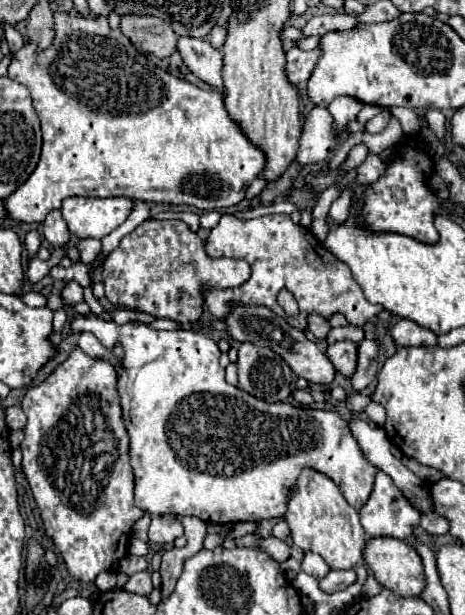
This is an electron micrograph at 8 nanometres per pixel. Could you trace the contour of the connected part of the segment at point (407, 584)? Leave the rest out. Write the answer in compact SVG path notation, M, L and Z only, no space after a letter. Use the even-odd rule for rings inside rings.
M369 539L363 547L363 561L367 563L369 571L375 575L375 579L389 591L401 595L401 597L415 597L425 587L425 575L421 557L417 551L403 539Z

